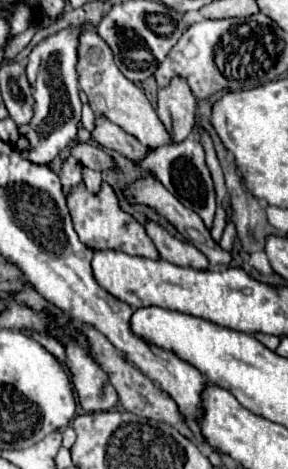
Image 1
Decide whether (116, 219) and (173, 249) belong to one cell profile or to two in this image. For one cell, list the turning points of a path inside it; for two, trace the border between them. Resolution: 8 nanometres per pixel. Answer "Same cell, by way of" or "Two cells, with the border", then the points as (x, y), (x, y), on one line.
Two cells, with the border (143, 224), (146, 233), (148, 234), (148, 237), (152, 239), (153, 244), (156, 246), (156, 249), (158, 250), (158, 253), (160, 253), (161, 258)

